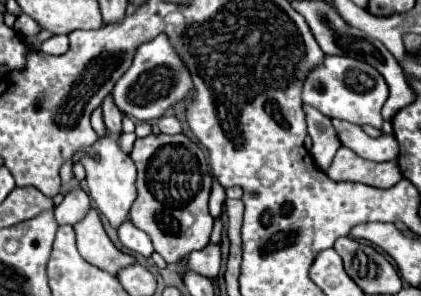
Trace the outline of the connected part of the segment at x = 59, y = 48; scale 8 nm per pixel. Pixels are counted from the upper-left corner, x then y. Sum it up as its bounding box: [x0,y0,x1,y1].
[41,36,69,56]

